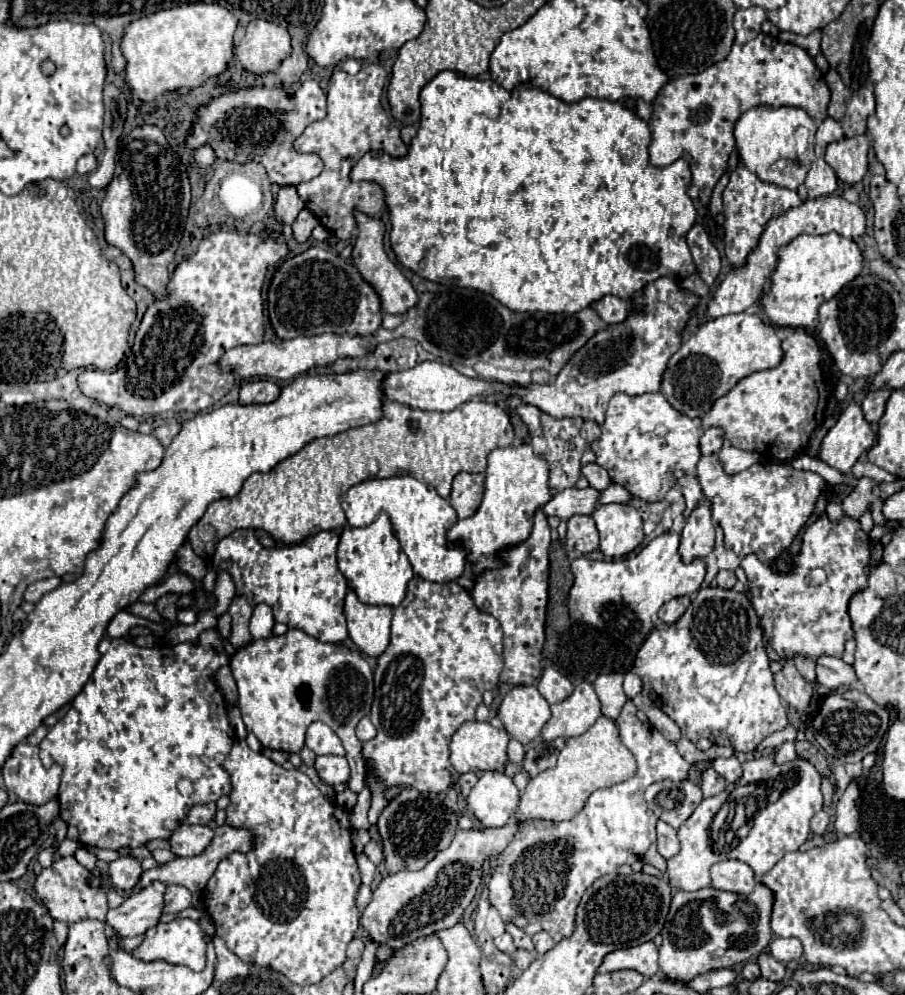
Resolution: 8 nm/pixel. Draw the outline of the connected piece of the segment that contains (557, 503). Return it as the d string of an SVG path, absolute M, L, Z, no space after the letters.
M570 487L564 489L560 493L556 493L544 507L542 511L546 515L556 515L560 519L570 519L572 515L592 515L594 509L598 507L598 499L600 499L600 491L596 491L594 487L586 487L586 489L578 489L578 487Z

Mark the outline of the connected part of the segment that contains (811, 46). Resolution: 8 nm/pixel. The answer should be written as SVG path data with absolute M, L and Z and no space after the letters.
M816 30L810 35L804 35L804 37L802 35L794 35L794 33L780 33L778 39L786 41L786 43L794 43L794 45L806 49L810 53L810 57L816 57L818 51L820 51L822 33L820 30Z

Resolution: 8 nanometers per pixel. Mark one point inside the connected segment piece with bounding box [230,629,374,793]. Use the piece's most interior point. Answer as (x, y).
(285, 683)

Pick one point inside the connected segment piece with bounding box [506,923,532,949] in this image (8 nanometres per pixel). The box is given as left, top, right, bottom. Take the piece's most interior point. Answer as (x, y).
(521, 939)

